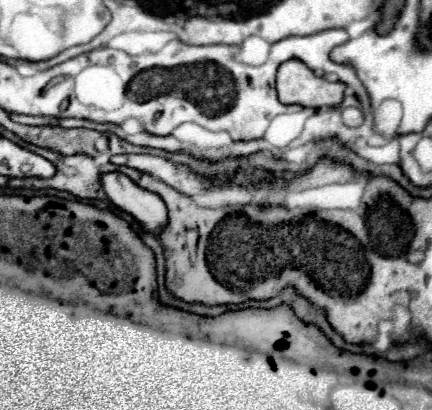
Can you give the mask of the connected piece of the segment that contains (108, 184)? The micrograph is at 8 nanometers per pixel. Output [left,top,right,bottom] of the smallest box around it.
[102,172,168,234]

